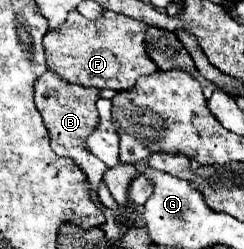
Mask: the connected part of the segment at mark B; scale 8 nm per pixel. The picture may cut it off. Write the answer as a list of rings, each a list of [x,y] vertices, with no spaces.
[[[49,70],[35,80],[35,106],[37,106],[37,110],[45,122],[45,128],[51,136],[51,148],[57,156],[73,158],[83,168],[83,172],[91,180],[91,192],[93,192],[95,200],[97,200],[97,186],[99,186],[107,166],[101,160],[95,160],[95,156],[91,156],[83,148],[83,140],[91,134],[91,128],[95,128],[95,120],[97,120],[95,102],[99,100],[99,96],[101,96],[101,92],[97,88],[69,84],[59,74],[49,72]]]

